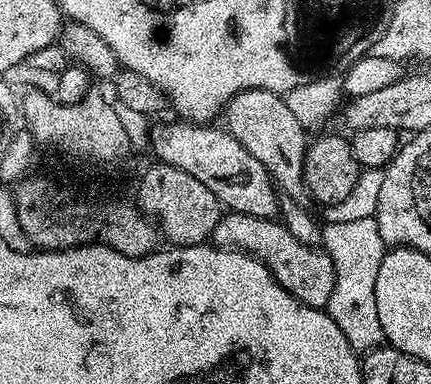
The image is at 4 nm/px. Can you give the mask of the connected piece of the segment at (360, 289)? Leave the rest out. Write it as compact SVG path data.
M367 217L339 223L326 223L322 227L323 250L333 260L336 272L335 290L328 299L326 312L343 331L353 349L366 352L378 347L385 334L375 301L375 282L387 246L379 233L376 217Z

